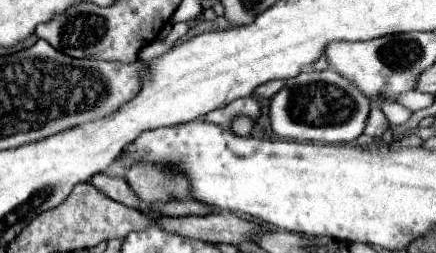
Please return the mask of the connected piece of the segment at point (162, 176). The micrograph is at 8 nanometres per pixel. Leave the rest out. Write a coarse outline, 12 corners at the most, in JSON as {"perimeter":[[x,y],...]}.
{"perimeter":[[148,163],[124,175],[146,203],[188,199],[184,177]]}

